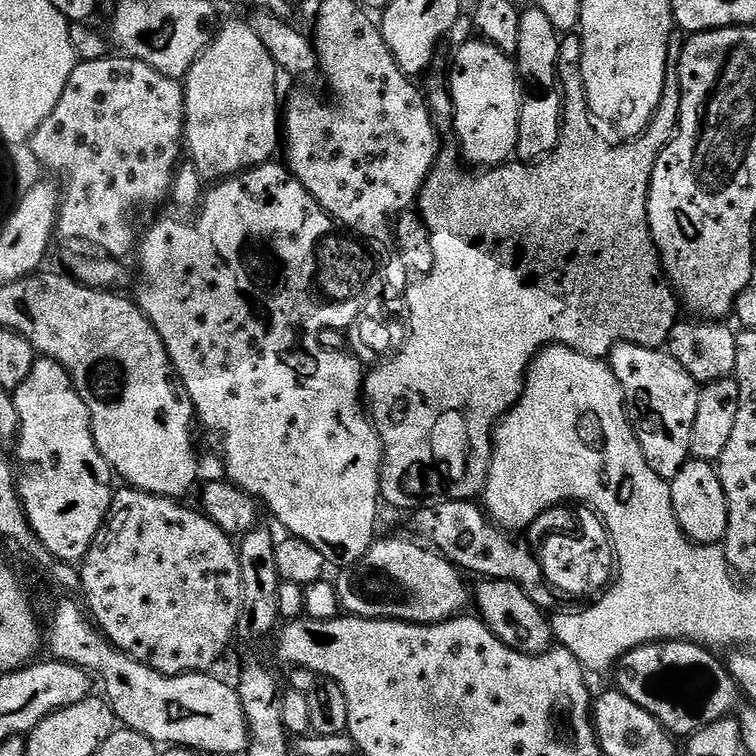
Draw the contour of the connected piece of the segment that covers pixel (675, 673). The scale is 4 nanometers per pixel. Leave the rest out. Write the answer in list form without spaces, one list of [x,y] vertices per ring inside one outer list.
[[[667,640],[658,643],[643,644],[628,651],[617,664],[617,689],[638,706],[659,721],[660,725],[674,738],[687,738],[698,729],[715,721],[725,719],[742,700],[742,694],[729,674],[727,665],[718,660],[713,651],[692,641]]]

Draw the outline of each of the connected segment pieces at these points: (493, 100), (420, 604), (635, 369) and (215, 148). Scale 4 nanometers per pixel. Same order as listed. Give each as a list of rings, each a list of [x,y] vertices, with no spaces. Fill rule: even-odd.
[[[482,38],[475,39],[457,50],[452,64],[450,91],[455,143],[465,161],[480,164],[472,166],[495,166],[505,163],[516,151],[522,84],[509,53],[499,52]]]
[[[404,536],[377,539],[360,563],[345,567],[341,571],[344,573],[334,580],[341,609],[350,616],[365,616],[368,620],[404,620],[407,624],[441,624],[461,615],[467,609],[464,607],[470,604],[470,584],[468,588],[465,573],[439,552],[416,540],[407,540]]]
[[[615,344],[610,363],[612,373],[622,386],[624,408],[636,431],[646,463],[658,478],[671,482],[690,459],[690,430],[694,430],[694,414],[698,414],[701,385],[668,350]]]
[[[232,20],[228,25],[221,27],[216,35],[212,37],[212,44],[194,62],[192,69],[188,71],[182,83],[184,85],[184,142],[187,155],[190,161],[197,167],[197,172],[204,182],[219,182],[229,180],[231,176],[239,176],[241,172],[246,172],[250,168],[257,168],[260,164],[267,164],[273,159],[272,156],[282,144],[282,112],[276,109],[276,76],[278,69],[276,63],[270,58],[266,46],[258,38],[258,34],[253,30],[251,23],[243,24],[240,20]]]

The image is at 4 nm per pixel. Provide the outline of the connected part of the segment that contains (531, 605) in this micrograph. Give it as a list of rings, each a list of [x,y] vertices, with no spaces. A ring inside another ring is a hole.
[[[481,579],[474,588],[474,608],[479,619],[483,620],[498,639],[506,646],[531,656],[538,656],[553,647],[554,637],[549,617],[532,601],[533,597],[519,588],[512,580]]]

